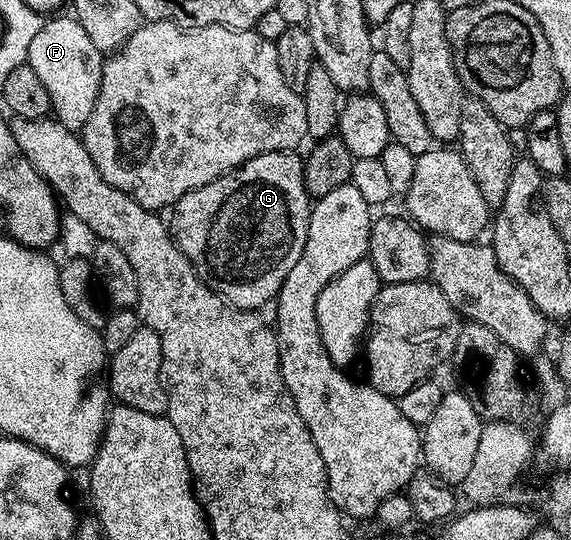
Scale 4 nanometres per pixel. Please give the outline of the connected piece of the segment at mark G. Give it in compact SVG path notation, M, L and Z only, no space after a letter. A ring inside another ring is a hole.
M296 151L263 153L218 179L182 195L171 206L170 232L197 275L234 309L263 310L279 293L286 275L298 263L310 231L313 202L304 186L304 157Z

